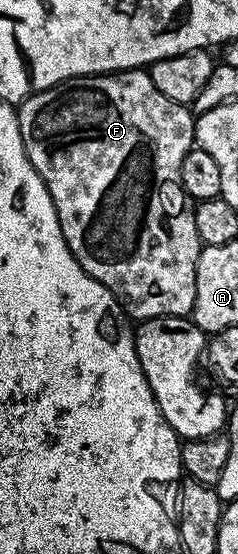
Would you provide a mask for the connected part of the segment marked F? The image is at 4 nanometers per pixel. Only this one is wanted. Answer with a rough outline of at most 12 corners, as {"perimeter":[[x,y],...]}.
{"perimeter":[[142,68],[17,107],[60,232],[131,320],[187,317],[195,115]]}

